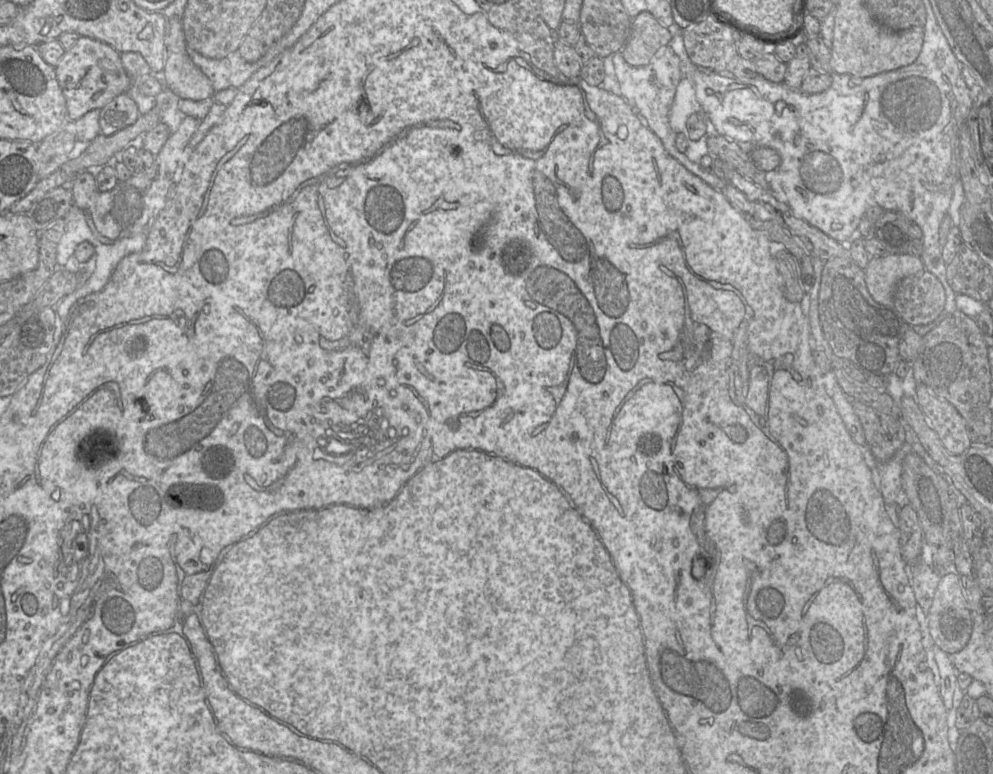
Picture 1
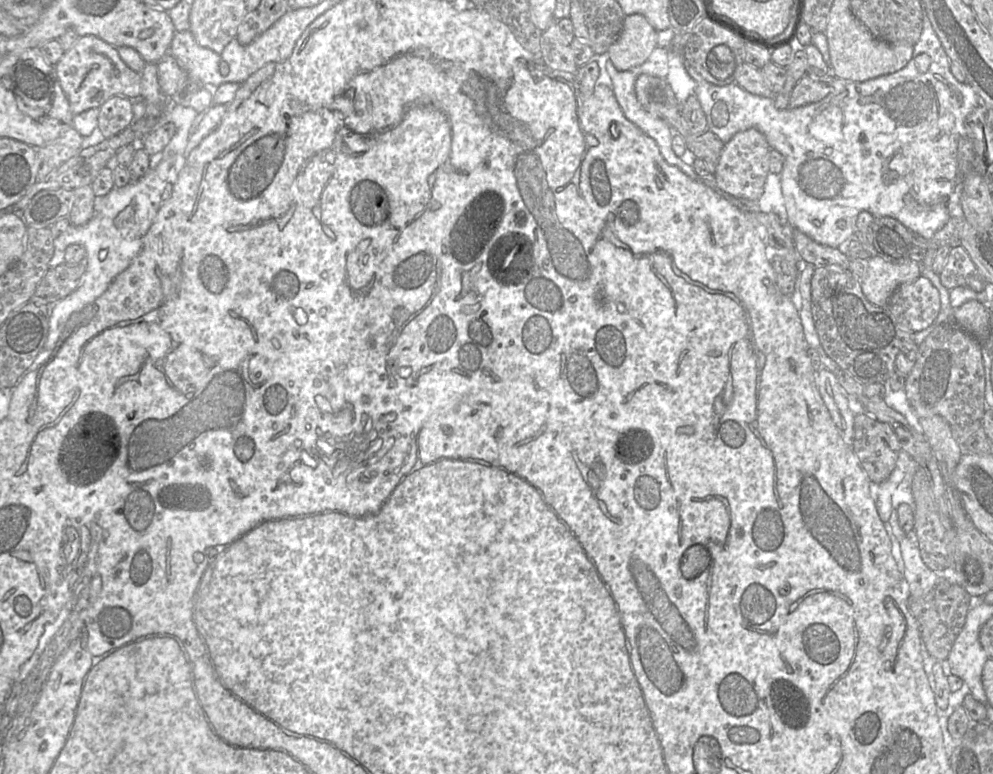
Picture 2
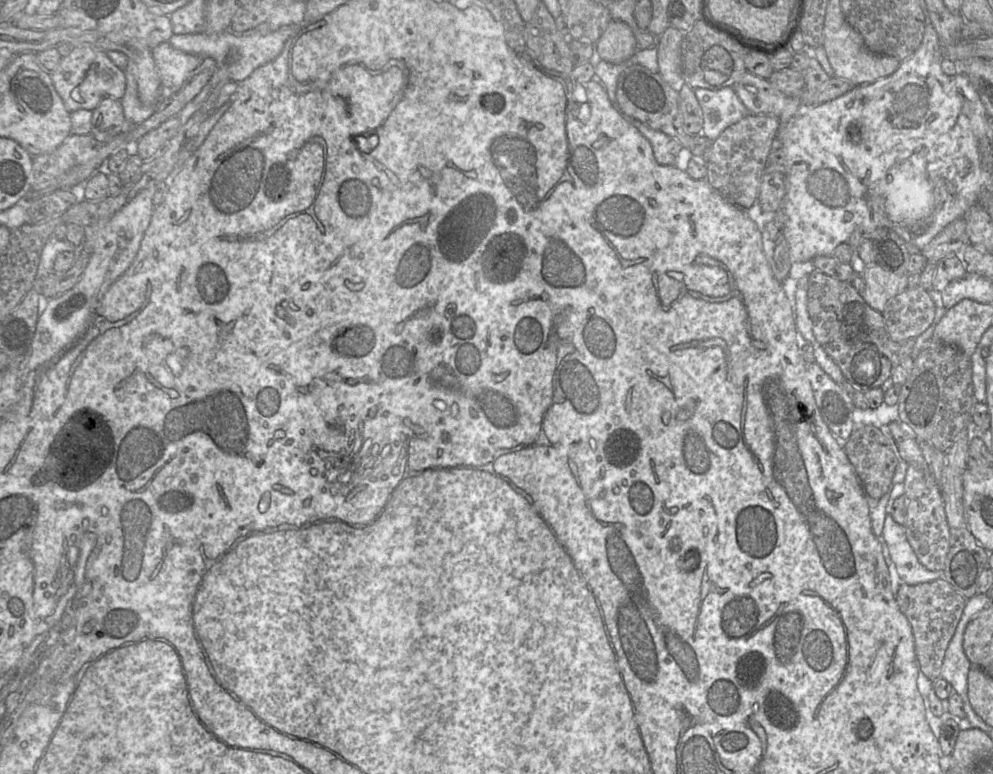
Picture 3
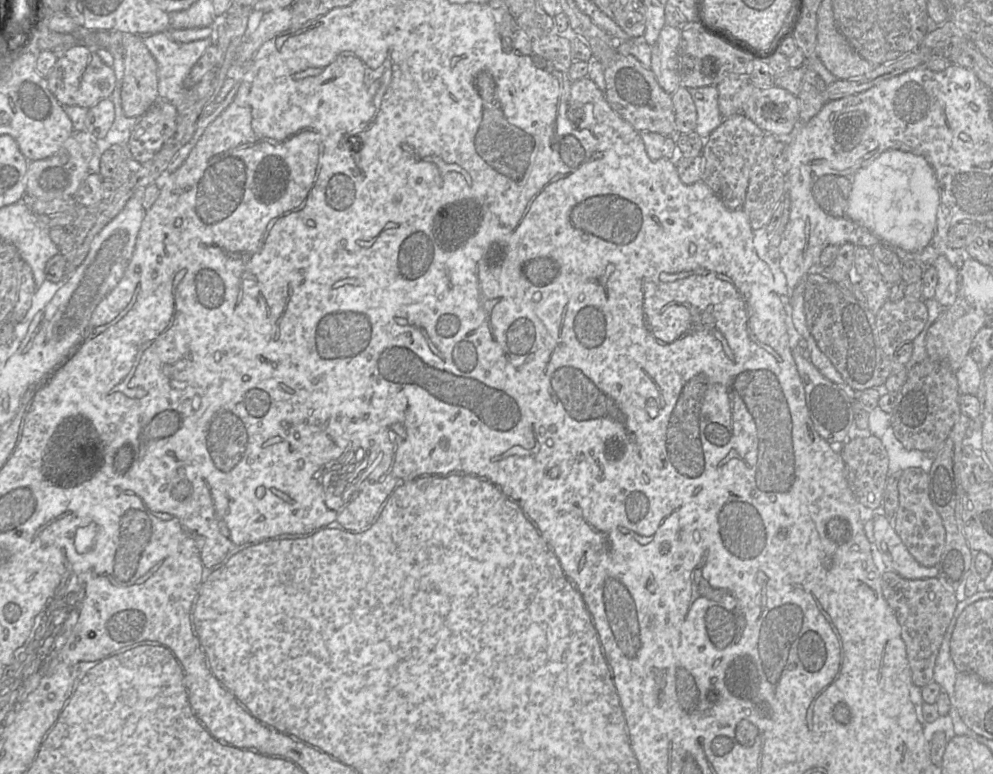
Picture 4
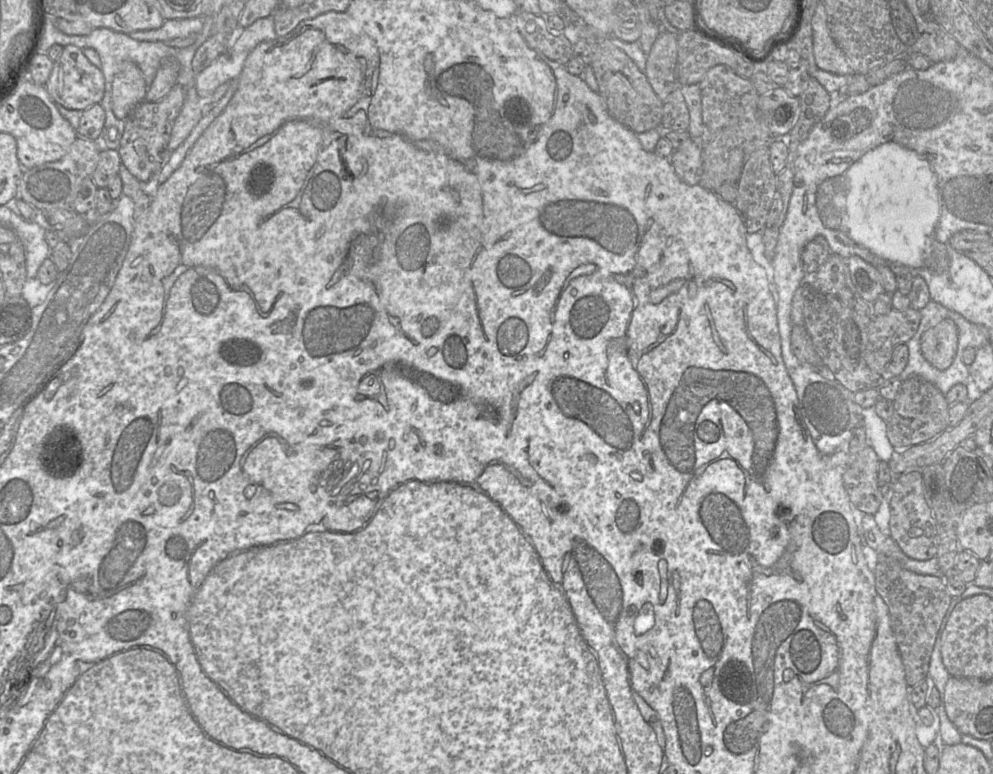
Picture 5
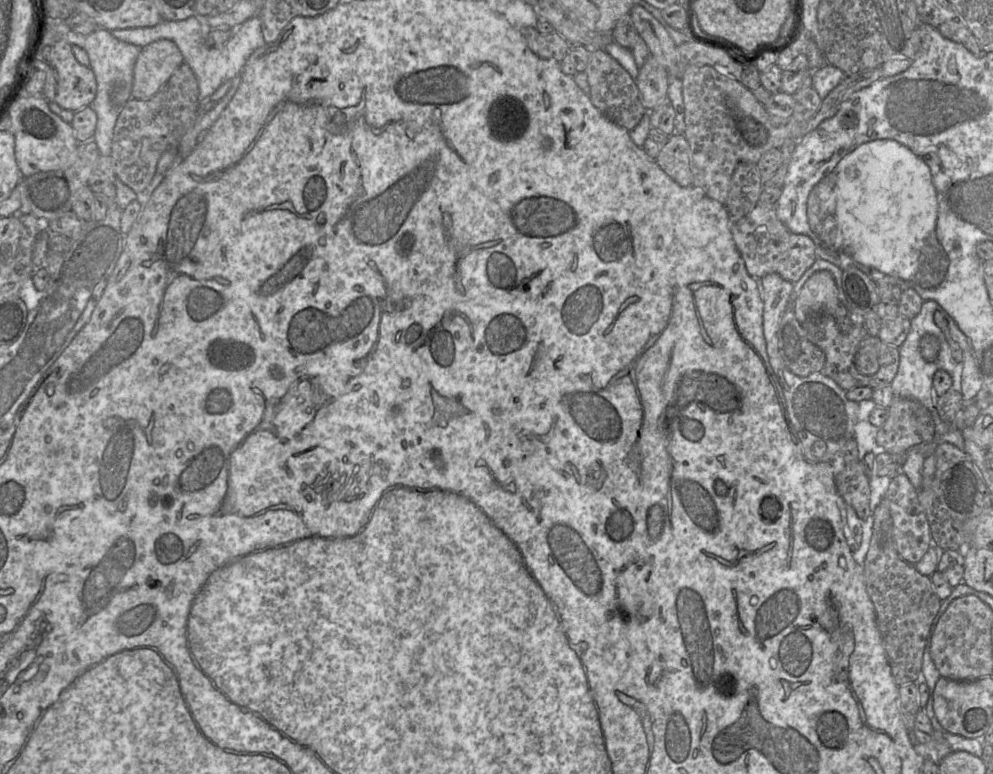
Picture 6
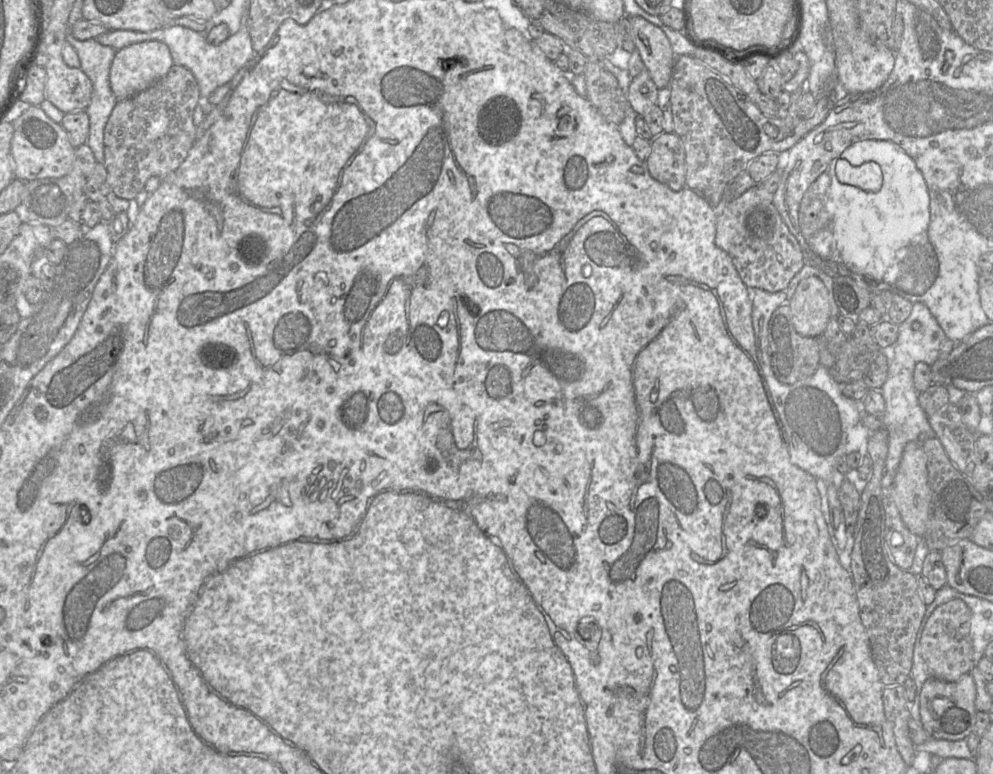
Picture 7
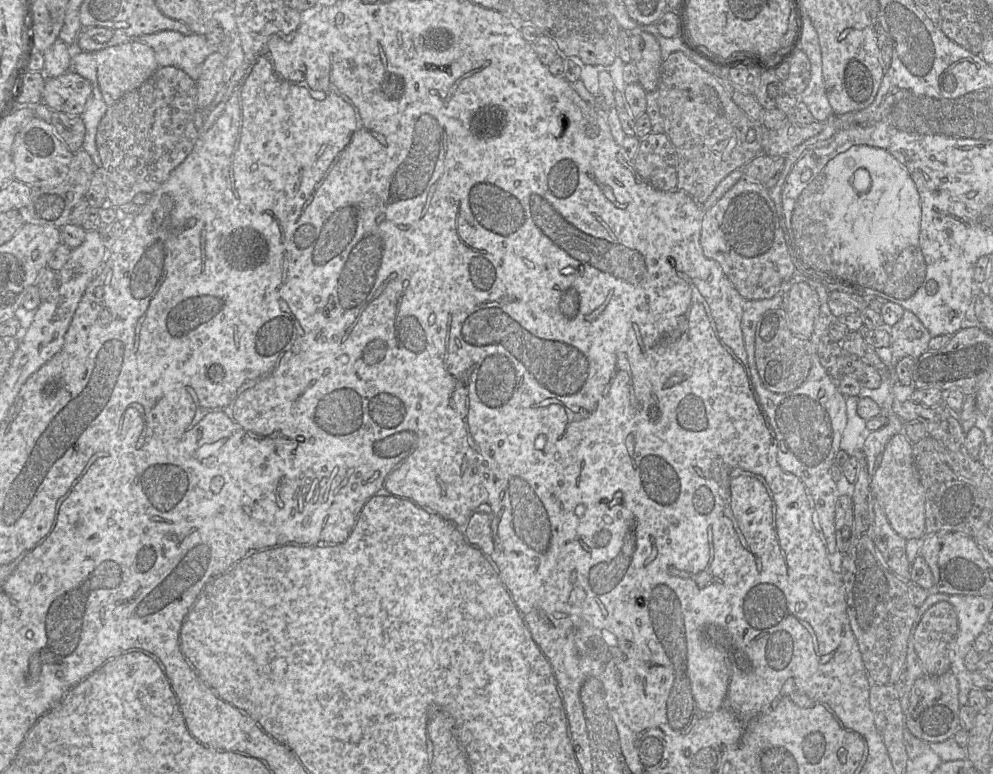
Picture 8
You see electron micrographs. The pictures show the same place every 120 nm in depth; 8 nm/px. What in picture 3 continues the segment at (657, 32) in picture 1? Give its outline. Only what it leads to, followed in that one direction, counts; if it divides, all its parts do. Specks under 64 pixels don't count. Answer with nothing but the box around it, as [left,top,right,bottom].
[595,20,637,64]

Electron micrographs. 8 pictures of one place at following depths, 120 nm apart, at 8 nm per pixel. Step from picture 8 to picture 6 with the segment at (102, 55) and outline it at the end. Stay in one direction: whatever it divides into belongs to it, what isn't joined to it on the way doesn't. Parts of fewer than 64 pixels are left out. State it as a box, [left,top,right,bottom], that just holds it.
[132,40,183,99]

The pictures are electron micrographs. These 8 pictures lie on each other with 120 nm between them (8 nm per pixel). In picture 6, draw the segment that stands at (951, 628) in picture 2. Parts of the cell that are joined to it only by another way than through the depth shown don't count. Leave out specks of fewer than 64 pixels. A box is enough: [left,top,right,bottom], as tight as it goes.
[863,499,942,687]

